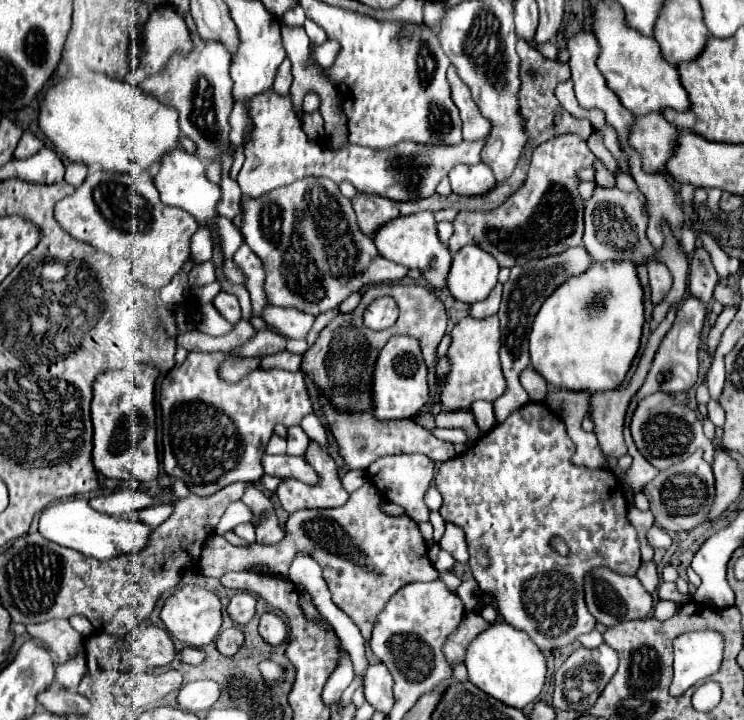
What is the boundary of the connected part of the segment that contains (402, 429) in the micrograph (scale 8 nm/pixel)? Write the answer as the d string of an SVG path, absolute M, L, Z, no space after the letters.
M320 396L326 420L332 424L332 436L336 444L340 446L340 452L346 460L346 464L354 470L366 470L368 464L382 456L390 454L424 454L431 460L444 462L456 456L454 445L447 441L442 441L430 433L430 430L422 428L414 420L376 420L370 414L350 414L350 412L338 412L332 408L332 404Z

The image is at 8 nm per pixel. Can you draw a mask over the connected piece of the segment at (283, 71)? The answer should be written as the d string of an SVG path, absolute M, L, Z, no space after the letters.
M286 58L276 74L276 82L274 82L274 90L280 92L280 96L288 96L290 94L290 84L292 84L292 74L290 74L290 60Z

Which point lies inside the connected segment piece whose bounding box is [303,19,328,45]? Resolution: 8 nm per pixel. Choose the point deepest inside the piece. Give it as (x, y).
(317, 36)

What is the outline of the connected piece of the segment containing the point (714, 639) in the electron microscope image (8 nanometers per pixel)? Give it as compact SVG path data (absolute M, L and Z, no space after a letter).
M694 630L680 634L674 642L674 680L672 696L682 696L696 682L716 674L722 664L724 636L712 630Z

